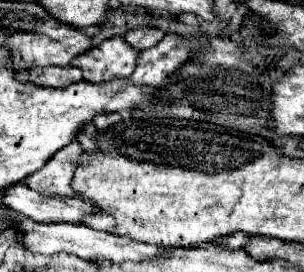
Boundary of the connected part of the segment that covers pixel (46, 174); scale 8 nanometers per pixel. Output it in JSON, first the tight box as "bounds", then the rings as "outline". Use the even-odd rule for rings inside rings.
{"bounds":[24,143,84,197],"outline":[[[70,143],[68,147],[60,149],[52,161],[48,161],[40,171],[24,179],[28,187],[42,195],[62,195],[62,197],[78,197],[72,189],[72,179],[78,169],[78,159],[84,153],[82,145]]]}

